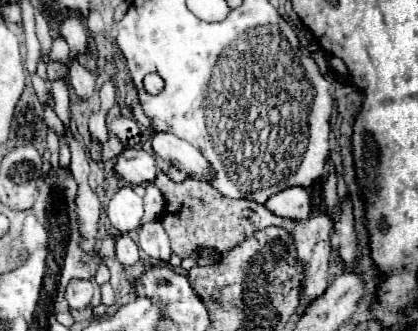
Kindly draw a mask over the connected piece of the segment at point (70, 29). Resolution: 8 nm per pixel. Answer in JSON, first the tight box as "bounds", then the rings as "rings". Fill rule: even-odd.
{"bounds":[59,16,89,58],"rings":[[[65,16],[59,22],[59,34],[69,44],[71,58],[87,52],[89,32],[87,32],[87,26],[85,26],[85,22],[83,22],[81,16]]]}

